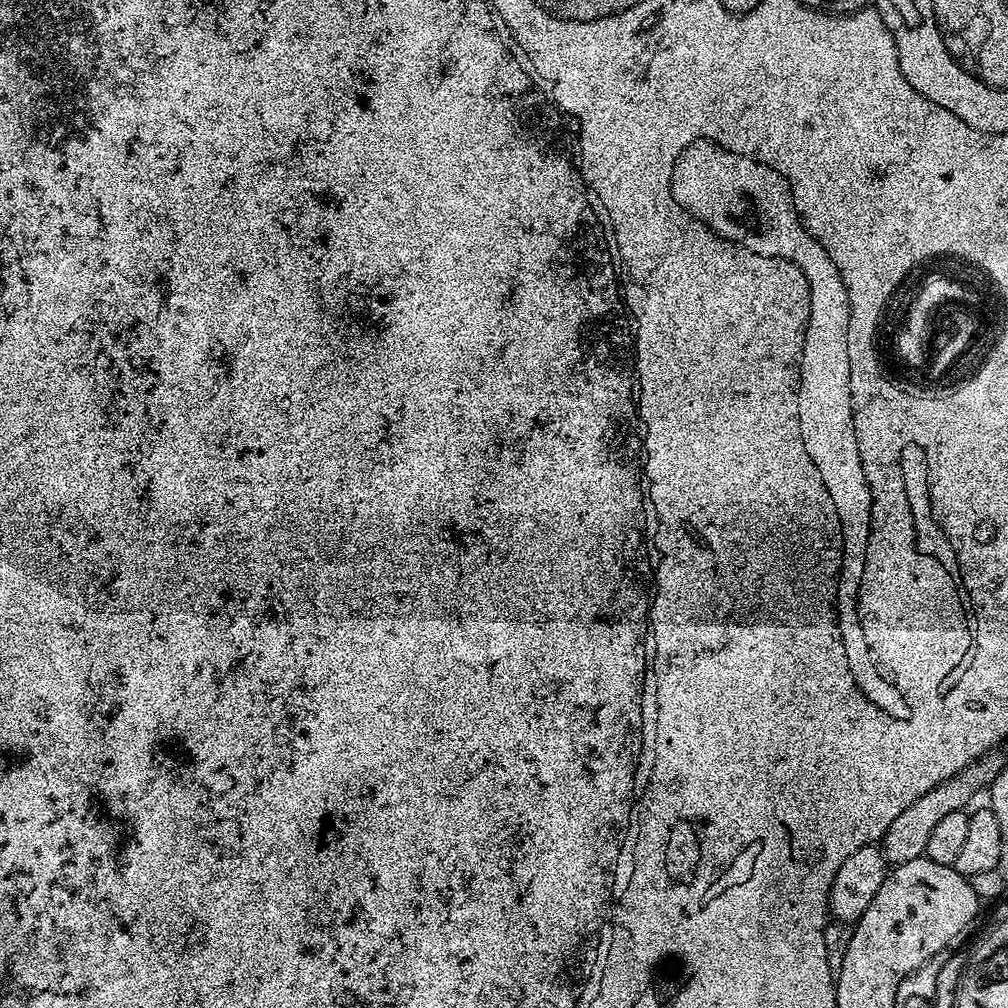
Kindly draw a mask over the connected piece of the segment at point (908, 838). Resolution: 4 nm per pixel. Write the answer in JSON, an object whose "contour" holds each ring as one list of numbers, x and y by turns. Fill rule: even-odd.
{"contour":[[1000,750,987,752,979,760,966,765,958,774,954,774,948,780,931,788,925,796,918,798,918,802,906,806,906,810,902,810,898,818,894,818,894,822,886,830,882,841,884,858,889,865,895,866,921,859,926,850,926,841,930,839,930,834,934,831,934,825,940,819,946,818,946,814,965,811,969,807,967,804,975,798,976,792,982,791,983,788,985,791,994,783,1005,766,1006,760]]}

